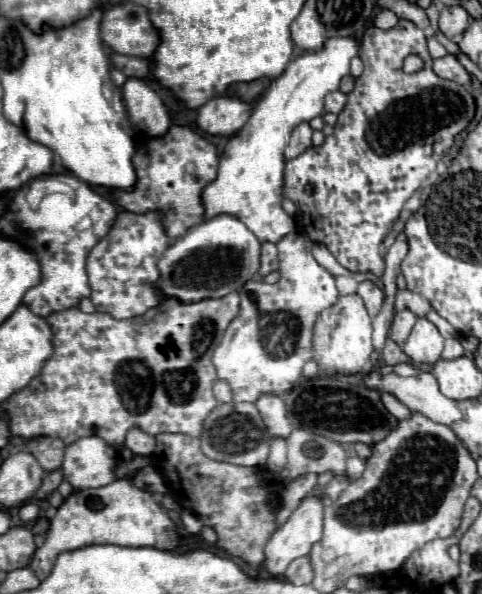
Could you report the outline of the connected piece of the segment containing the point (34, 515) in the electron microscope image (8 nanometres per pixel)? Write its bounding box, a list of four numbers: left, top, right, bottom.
[18,502,40,524]

